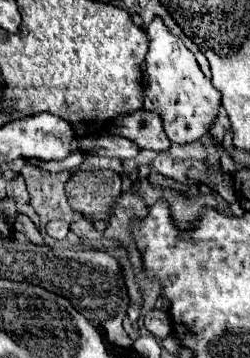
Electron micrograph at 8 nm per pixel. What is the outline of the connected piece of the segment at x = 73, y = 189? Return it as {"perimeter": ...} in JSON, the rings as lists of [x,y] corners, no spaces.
{"perimeter":[[[99,169],[99,171],[79,171],[71,175],[65,183],[65,195],[75,211],[81,211],[91,223],[99,219],[109,219],[109,209],[111,205],[117,203],[121,195],[121,175],[109,169]]]}

